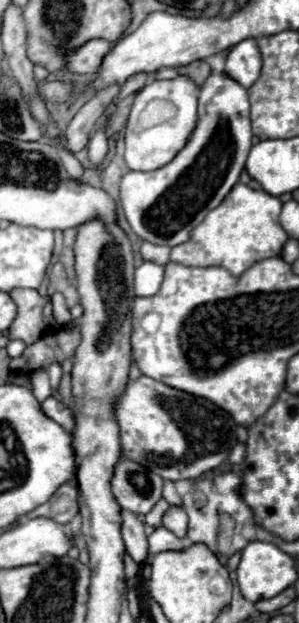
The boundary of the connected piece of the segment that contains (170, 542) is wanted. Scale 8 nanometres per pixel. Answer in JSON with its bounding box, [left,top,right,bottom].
[148,527,186,553]

